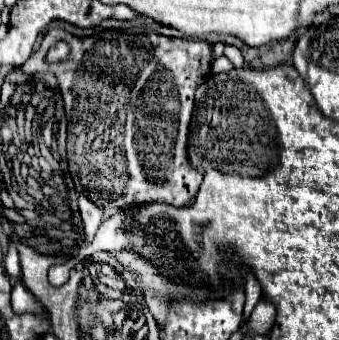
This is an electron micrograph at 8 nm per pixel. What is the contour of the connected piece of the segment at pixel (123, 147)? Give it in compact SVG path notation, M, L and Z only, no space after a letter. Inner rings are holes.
M50 29L40 49L20 67L20 71L48 71L58 77L68 119L68 165L78 193L84 193L102 209L118 209L146 201L184 207L196 197L202 183L202 175L188 165L186 141L194 91L210 75L212 61L212 45L206 41L126 31L100 31L92 37L76 37L66 29ZM60 39L70 45L72 55L60 67L48 67L44 61L46 51Z

